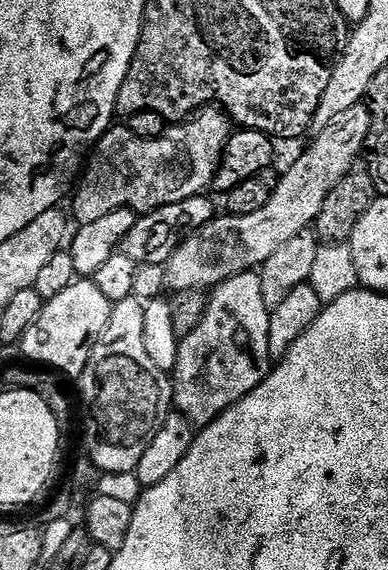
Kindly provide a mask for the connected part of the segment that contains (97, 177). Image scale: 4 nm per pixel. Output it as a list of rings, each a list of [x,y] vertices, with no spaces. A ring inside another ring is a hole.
[[[217,106],[202,108],[184,122],[166,127],[164,134],[150,140],[139,138],[128,127],[116,128],[104,132],[93,145],[76,181],[77,193],[73,196],[71,216],[78,225],[95,222],[116,208],[129,208],[144,214],[208,193],[221,168],[231,135],[231,121]]]

